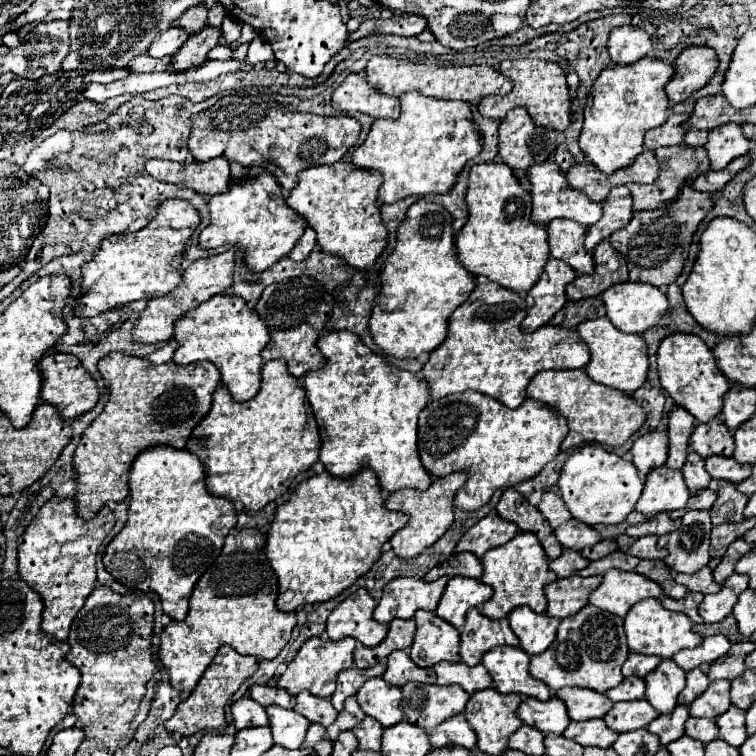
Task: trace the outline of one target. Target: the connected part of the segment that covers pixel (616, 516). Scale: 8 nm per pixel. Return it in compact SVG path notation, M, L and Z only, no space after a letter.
M586 445L576 449L564 463L560 473L560 495L574 519L596 525L596 523L622 523L642 493L642 479L634 463L624 461L616 453L608 453L598 445Z

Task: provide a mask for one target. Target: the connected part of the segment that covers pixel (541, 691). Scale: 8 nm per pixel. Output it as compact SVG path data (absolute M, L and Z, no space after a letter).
M500 645L484 655L486 669L500 693L520 693L542 701L550 699L550 689L530 675L530 657L520 647Z

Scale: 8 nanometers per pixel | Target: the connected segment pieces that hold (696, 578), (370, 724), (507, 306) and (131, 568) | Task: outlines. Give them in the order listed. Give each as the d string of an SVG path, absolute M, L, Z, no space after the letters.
M702 567L694 575L678 575L676 573L674 579L676 579L676 583L686 585L690 591L702 591L704 595L706 593L718 593L720 591L720 585L716 585L712 581L712 569L710 567Z
M364 717L364 719L358 723L358 727L354 727L352 731L354 731L354 735L358 737L358 749L380 751L384 727L382 727L374 717Z
M480 283L448 319L448 335L434 351L418 377L428 383L430 397L442 399L466 389L502 401L506 407L518 407L526 399L528 381L544 369L584 369L590 351L576 335L576 329L540 327L534 333L522 333L520 321L526 315L526 303L520 293L508 291L496 283Z
M168 445L152 447L150 451L142 451L132 467L130 467L130 507L128 507L128 521L124 523L122 531L108 543L102 563L106 571L124 587L144 593L156 593L162 601L162 609L174 621L186 619L188 613L188 599L192 593L194 583L198 577L214 563L220 555L224 537L236 525L236 511L234 503L228 499L216 499L206 491L204 485L204 467L202 463L188 453L186 449L174 449Z

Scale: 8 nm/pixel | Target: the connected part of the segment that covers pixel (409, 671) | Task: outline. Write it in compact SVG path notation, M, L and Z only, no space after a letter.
M392 651L388 655L388 667L382 675L388 683L402 687L408 681L420 681L420 683L436 683L436 675L432 669L422 669L412 663L406 651Z

